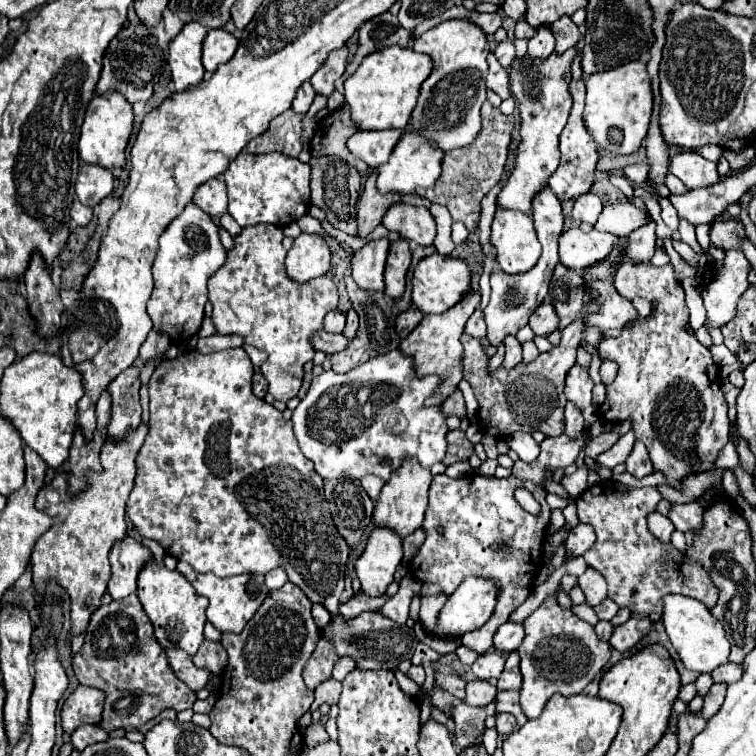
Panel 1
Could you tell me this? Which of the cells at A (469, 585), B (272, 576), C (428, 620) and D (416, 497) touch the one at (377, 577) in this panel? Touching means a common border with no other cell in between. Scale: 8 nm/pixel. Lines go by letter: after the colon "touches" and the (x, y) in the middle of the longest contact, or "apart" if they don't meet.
A: apart
B: apart
C: apart
D: touches (390, 528)

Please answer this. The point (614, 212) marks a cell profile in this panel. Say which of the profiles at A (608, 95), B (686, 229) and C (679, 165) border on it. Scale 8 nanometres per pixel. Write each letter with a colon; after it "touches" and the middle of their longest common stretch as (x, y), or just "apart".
A: apart
B: apart
C: apart

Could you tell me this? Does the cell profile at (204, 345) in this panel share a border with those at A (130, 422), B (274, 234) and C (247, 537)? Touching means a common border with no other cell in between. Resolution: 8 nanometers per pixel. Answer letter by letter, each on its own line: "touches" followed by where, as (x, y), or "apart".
A: apart
B: touches (232, 334)
C: touches (217, 351)

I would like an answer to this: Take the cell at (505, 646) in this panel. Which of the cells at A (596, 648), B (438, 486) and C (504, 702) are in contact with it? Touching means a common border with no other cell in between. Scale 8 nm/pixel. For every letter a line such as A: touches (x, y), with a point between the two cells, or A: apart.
A: touches (523, 637)
B: touches (494, 633)
C: apart

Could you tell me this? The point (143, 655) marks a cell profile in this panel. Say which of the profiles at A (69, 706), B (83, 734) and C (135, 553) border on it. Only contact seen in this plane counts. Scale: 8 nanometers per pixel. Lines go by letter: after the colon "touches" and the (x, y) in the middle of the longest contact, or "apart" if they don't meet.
A: touches (103, 699)
B: touches (102, 727)
C: touches (124, 598)

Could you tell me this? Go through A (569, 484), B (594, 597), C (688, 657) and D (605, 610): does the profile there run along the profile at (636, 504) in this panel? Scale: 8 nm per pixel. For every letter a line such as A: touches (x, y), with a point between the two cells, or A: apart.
A: touches (581, 493)
B: touches (603, 576)
C: touches (685, 596)
D: touches (614, 601)

